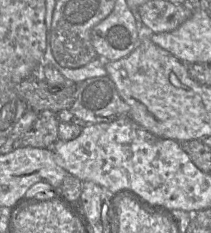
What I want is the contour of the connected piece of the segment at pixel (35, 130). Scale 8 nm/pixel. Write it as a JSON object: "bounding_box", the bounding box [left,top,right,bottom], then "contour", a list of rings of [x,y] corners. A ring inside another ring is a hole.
{"bounding_box":[21,112,59,148],"contour":[[[42,112],[32,127],[21,136],[22,147],[52,148],[58,141],[59,124],[57,113]]]}

